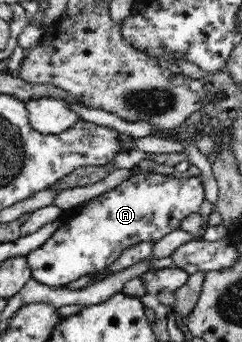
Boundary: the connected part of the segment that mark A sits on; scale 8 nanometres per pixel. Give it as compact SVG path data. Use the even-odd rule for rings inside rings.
M147 171L133 172L121 185L86 201L80 210L63 210L59 229L41 247L26 255L32 284L62 287L85 275L108 268L125 249L139 242L159 241L179 229L185 217L200 211L205 189L199 178L181 175L179 179Z

